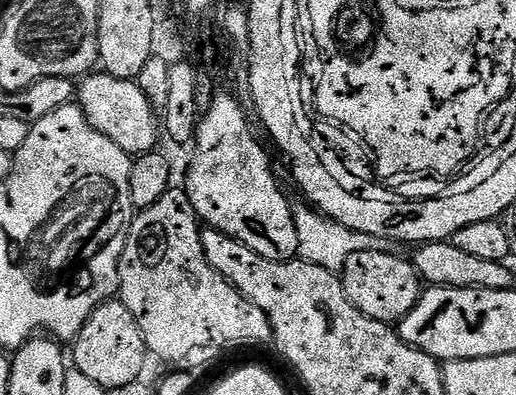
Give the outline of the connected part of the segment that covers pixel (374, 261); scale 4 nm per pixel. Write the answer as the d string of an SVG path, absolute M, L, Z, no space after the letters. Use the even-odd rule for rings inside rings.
M355 252L346 260L343 281L351 304L355 304L359 312L363 312L371 320L390 324L400 323L407 312L415 308L423 293L421 275L410 259L383 255L382 252Z

